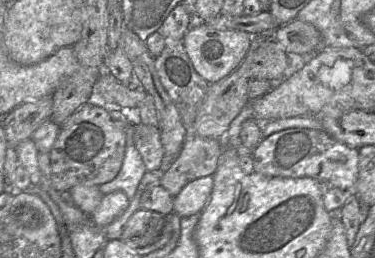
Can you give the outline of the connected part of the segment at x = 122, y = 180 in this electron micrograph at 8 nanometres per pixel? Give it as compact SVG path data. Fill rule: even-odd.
M128 125L123 131L126 135L126 147L121 169L114 179L99 185L99 189L103 195L122 191L128 199L132 199L147 170L133 142L133 125Z

